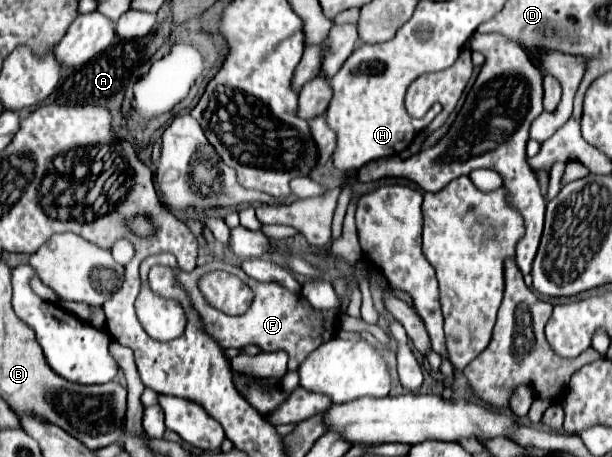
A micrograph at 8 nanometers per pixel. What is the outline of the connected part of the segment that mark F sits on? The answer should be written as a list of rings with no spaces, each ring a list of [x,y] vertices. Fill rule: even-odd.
[[[157,254],[157,256],[149,256],[141,270],[149,270],[151,266],[167,266],[175,272],[175,282],[183,288],[183,290],[189,290],[191,294],[191,306],[193,310],[199,314],[201,318],[201,328],[211,334],[213,338],[217,338],[219,346],[247,346],[247,344],[255,344],[261,348],[261,352],[275,352],[275,350],[287,350],[289,352],[289,366],[287,370],[297,370],[297,366],[307,358],[307,354],[311,354],[317,346],[321,346],[323,342],[329,342],[333,336],[335,336],[335,320],[331,322],[329,316],[339,316],[337,310],[317,310],[313,306],[309,306],[309,302],[305,302],[303,296],[299,294],[291,294],[289,290],[285,290],[281,284],[277,282],[257,282],[245,274],[245,272],[235,266],[235,264],[227,264],[223,260],[213,260],[213,262],[207,262],[207,264],[201,264],[197,266],[193,272],[183,272],[179,270],[175,258],[171,254]],[[211,270],[225,270],[225,272],[231,272],[231,274],[237,274],[239,279],[247,284],[255,298],[253,298],[253,304],[251,308],[241,314],[241,316],[227,316],[219,310],[215,310],[213,306],[209,306],[203,298],[203,294],[199,292],[197,288],[197,282],[203,274],[211,272]]]

